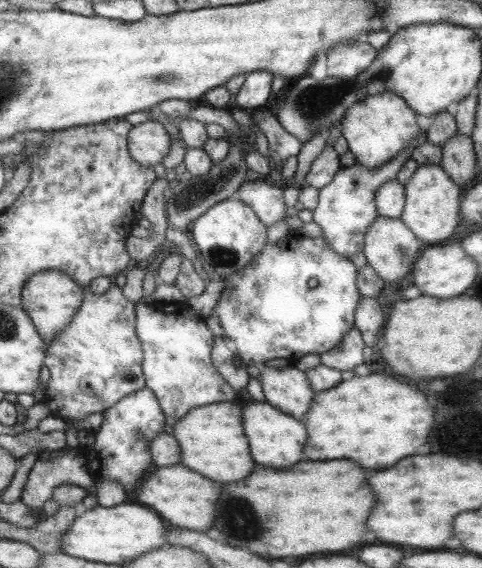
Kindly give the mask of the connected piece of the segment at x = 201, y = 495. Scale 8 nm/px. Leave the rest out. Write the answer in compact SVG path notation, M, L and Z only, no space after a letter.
M181 462L176 465L160 467L140 488L140 502L159 511L162 518L171 525L182 529L205 532L214 524L214 508L220 496L220 484L204 478L203 474L194 472L191 467Z

